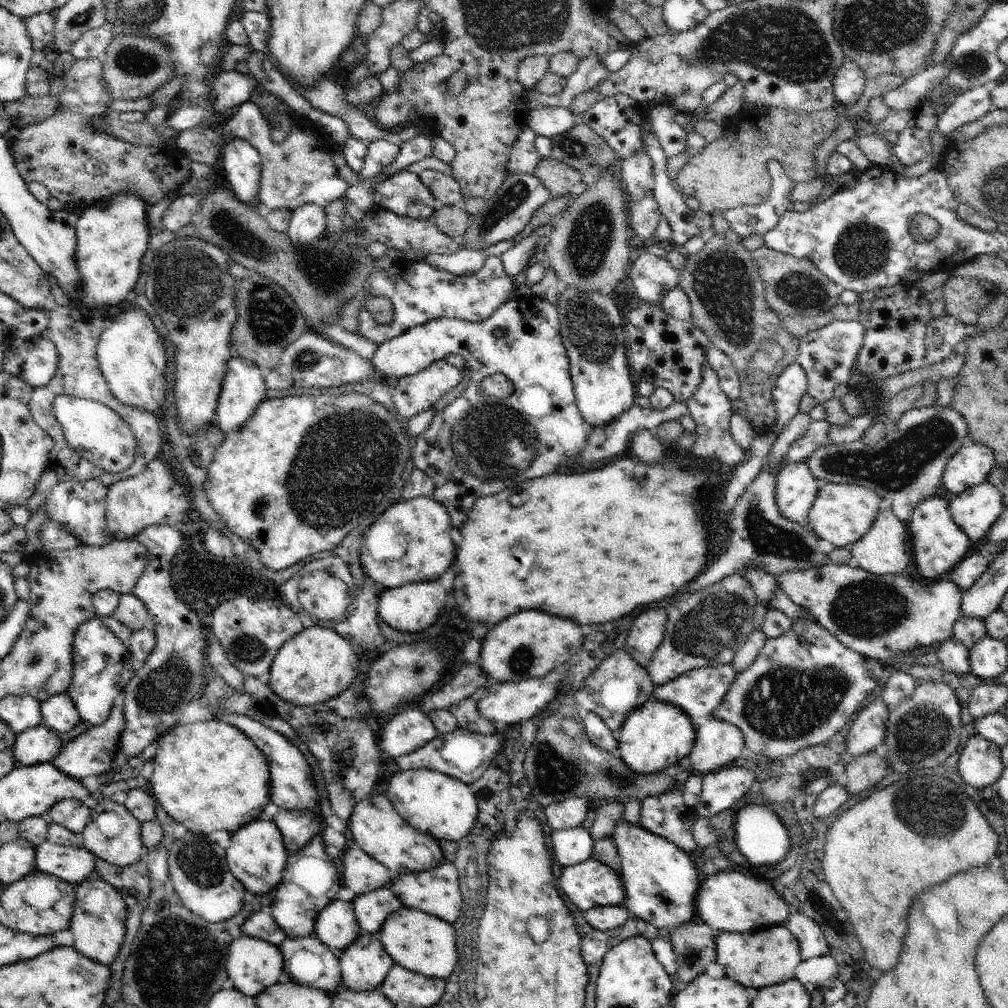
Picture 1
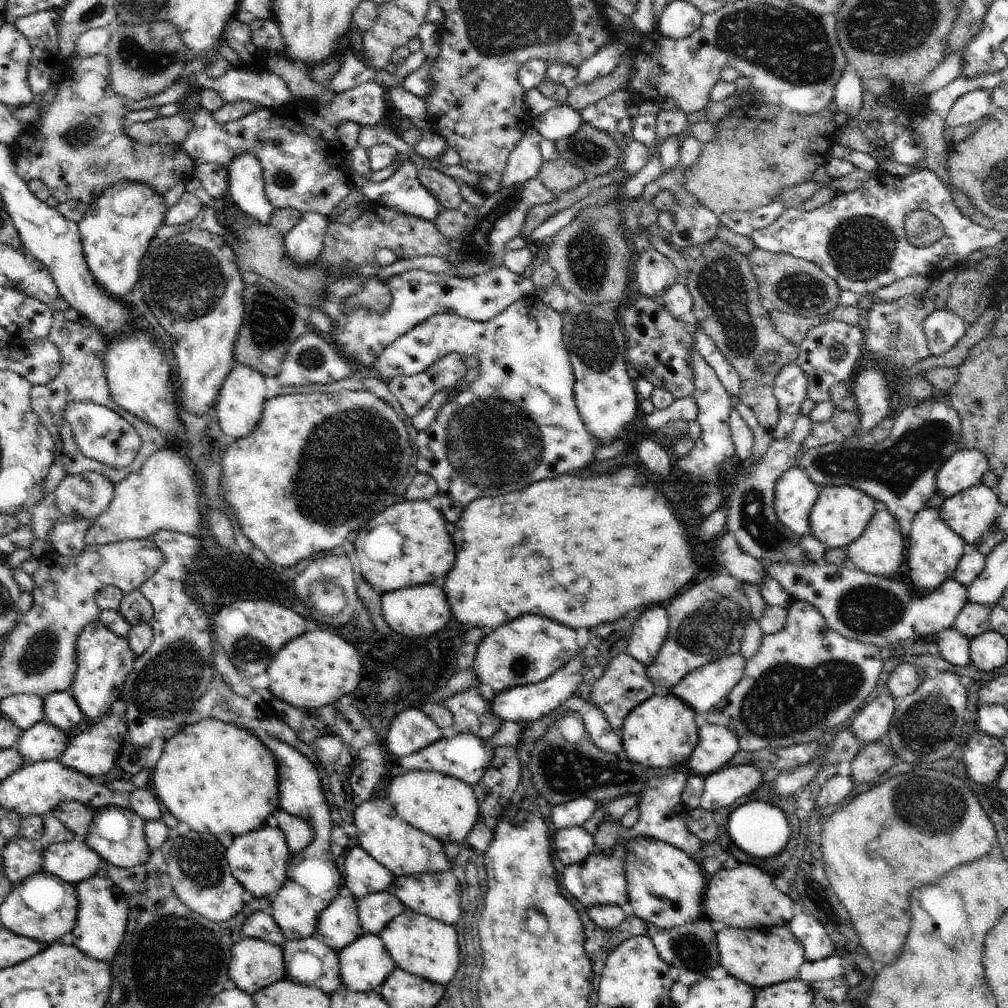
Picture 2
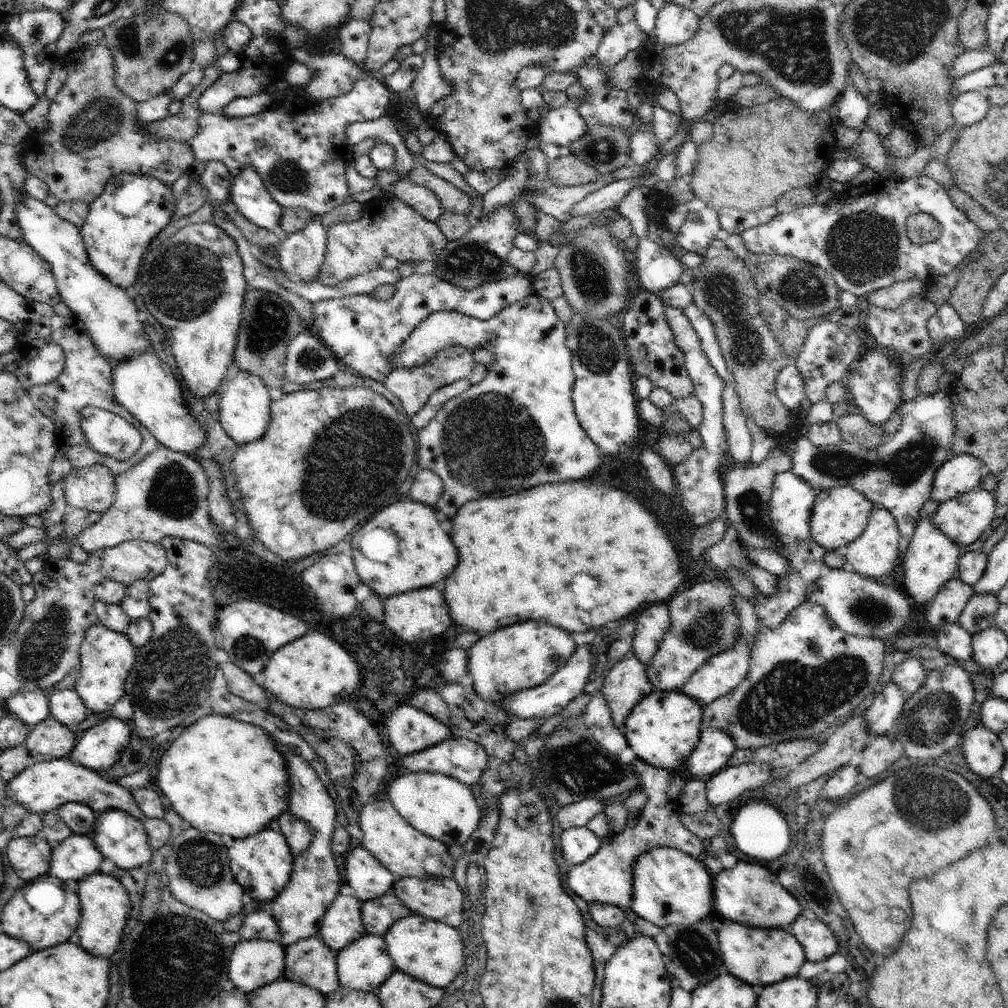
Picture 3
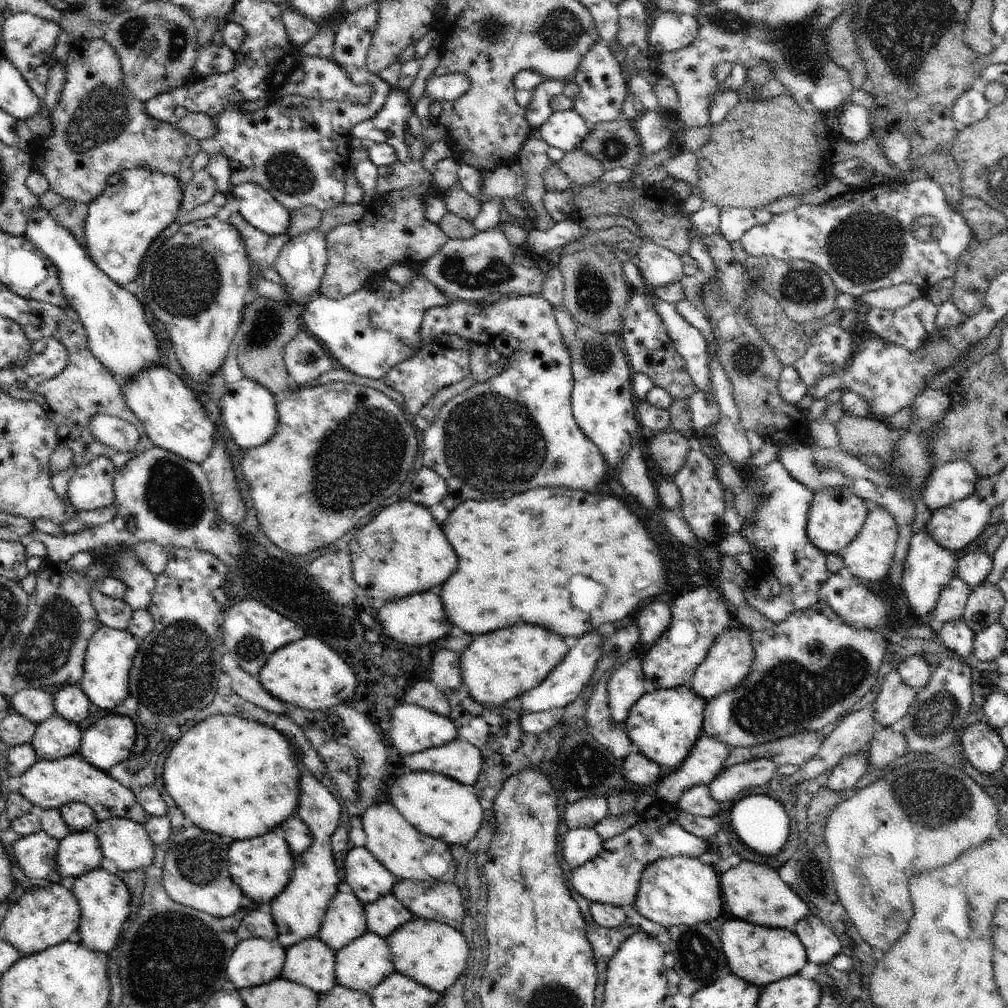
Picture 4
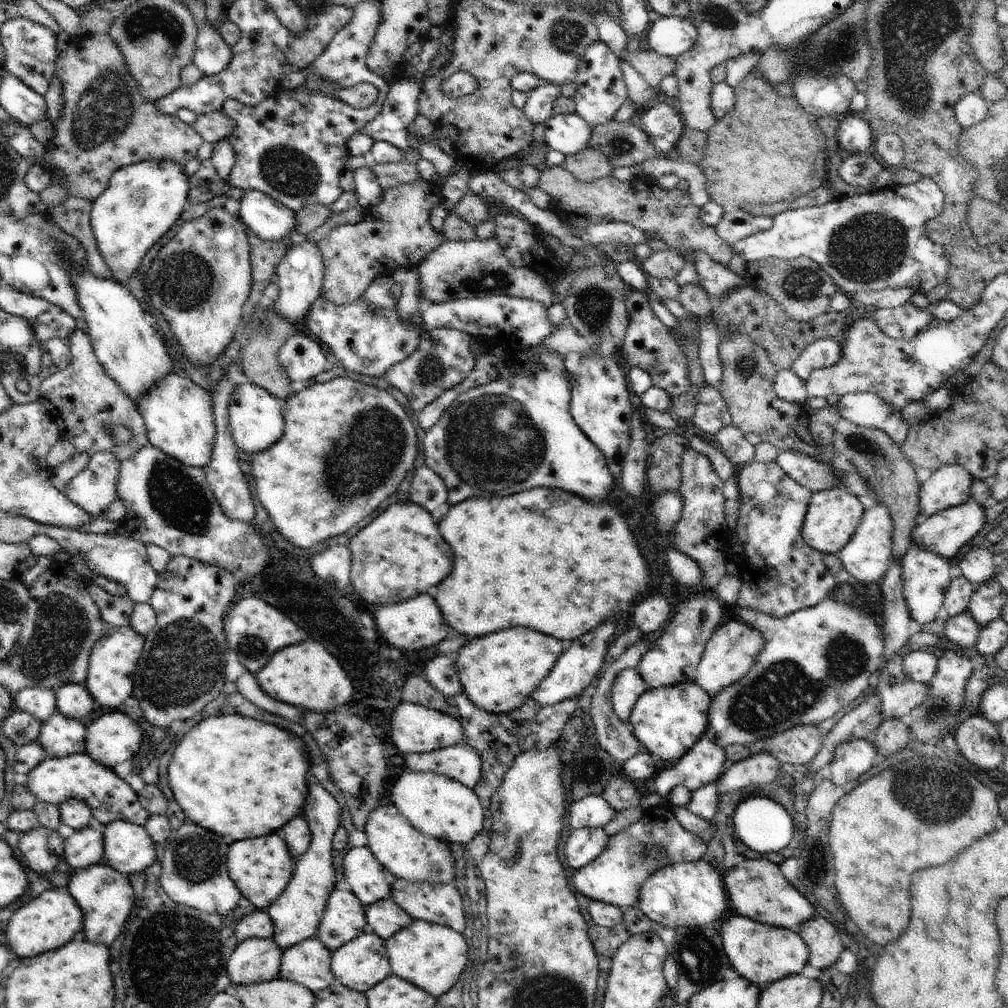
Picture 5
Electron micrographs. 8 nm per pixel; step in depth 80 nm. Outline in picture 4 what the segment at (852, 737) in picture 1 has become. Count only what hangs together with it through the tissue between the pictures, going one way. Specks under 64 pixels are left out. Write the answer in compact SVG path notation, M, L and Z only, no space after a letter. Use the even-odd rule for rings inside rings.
M897 669L891 670L884 677L874 702L875 719L882 727L890 727L906 714L919 692L919 689L906 684L901 679Z

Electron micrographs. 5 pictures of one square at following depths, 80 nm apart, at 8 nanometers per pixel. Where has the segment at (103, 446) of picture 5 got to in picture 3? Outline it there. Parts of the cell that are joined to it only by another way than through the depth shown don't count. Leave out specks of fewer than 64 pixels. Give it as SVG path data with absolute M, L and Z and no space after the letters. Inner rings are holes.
M70 314L66 318L55 316L52 321L52 335L49 340L62 348L65 356L64 369L60 372L60 376L49 384L32 387L29 398L37 411L42 412L54 425L56 452L70 460L72 470L91 468L103 463L108 466L110 474L116 478L116 476L120 476L120 474L124 474L130 468L140 464L146 456L161 446L160 442L156 440L156 436L153 436L152 432L138 421L134 422L134 426L141 433L143 444L130 460L116 463L111 459L104 459L96 452L92 452L86 438L80 435L80 423L84 408L92 406L108 410L131 421L133 421L133 417L126 408L116 402L114 388L112 388L111 365L108 363L108 358L102 356L102 352L96 350L94 340L88 335L88 328L85 328L82 320L77 319L74 314Z

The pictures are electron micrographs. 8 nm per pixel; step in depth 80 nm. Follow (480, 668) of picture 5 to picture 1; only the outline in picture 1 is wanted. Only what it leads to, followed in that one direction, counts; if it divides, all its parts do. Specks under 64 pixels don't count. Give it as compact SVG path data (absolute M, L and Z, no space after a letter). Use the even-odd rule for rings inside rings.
M540 610L518 612L490 627L482 641L479 664L486 677L496 682L544 678L579 654L584 641L580 625L570 620L560 620Z

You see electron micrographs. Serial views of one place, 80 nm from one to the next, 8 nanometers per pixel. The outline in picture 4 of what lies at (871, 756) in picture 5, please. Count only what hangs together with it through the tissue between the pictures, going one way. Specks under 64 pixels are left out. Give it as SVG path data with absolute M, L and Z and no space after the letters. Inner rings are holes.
M868 748L853 755L846 755L831 770L832 774L826 786L833 791L843 791L853 787L868 772Z

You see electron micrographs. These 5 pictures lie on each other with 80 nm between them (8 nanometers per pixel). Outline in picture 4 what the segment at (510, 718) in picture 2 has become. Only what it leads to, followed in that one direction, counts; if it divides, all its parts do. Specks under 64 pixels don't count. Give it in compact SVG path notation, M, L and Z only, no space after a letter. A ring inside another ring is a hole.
M600 633L583 634L576 642L576 645L569 648L567 656L561 660L561 663L554 667L552 672L536 688L525 692L520 697L522 701L520 708L528 713L539 713L540 711L566 707L573 703L582 692L582 687L590 682L590 678L594 674L594 669L602 656L604 637Z

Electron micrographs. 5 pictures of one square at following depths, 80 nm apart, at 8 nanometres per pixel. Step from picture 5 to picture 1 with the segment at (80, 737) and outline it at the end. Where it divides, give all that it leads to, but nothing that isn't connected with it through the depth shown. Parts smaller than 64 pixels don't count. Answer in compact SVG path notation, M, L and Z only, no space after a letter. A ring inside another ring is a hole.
M39 723L18 735L12 748L16 765L28 767L54 760L63 744L57 733Z

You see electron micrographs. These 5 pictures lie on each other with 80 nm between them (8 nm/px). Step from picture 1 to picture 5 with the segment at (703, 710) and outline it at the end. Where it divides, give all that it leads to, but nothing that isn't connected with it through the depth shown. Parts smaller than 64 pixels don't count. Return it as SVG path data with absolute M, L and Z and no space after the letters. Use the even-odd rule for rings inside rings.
M730 614L727 620L716 628L710 640L706 643L697 666L695 683L712 696L722 692L736 681L741 681L750 672L764 645L765 638L760 631L756 630L755 626L750 626L750 624Z

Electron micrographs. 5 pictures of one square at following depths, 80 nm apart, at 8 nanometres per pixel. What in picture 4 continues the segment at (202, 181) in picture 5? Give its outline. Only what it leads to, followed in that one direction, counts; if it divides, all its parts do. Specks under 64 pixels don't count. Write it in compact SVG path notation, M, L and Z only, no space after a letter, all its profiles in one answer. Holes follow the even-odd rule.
M204 168L196 171L193 178L187 183L183 190L183 199L177 216L182 216L197 206L206 204L216 194L216 181Z

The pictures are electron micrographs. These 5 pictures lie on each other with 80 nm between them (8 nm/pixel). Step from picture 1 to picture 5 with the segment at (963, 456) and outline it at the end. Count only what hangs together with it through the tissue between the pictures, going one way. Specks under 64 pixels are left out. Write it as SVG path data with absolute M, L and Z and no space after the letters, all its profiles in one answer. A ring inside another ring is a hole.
M944 465L920 484L919 512L926 519L969 499L975 478L960 465Z

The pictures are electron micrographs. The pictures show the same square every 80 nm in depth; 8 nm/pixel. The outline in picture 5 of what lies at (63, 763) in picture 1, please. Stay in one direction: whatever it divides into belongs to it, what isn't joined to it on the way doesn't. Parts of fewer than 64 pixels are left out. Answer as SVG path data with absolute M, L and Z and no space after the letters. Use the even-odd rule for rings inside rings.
M111 710L87 726L85 752L113 769L138 754L144 738L142 730L140 723L125 713Z

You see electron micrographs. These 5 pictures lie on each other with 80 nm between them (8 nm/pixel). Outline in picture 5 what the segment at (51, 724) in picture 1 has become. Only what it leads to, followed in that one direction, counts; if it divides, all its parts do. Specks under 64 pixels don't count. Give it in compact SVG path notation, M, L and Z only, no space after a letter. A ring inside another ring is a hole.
M86 683L63 684L55 691L55 695L57 712L73 719L84 718L97 708L96 700L89 693Z

